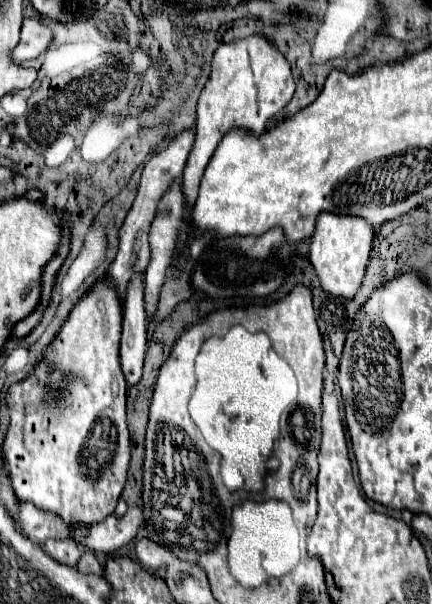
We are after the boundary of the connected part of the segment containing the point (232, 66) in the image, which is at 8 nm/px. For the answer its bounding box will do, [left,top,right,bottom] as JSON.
[182,35,294,217]

